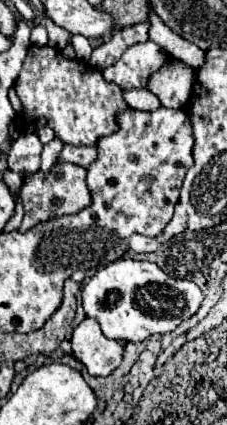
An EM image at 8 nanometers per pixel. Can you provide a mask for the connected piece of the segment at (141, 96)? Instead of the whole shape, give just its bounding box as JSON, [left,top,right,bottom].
[125,88,161,110]

